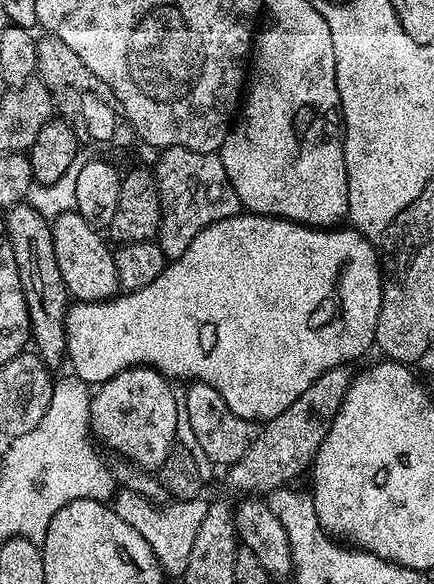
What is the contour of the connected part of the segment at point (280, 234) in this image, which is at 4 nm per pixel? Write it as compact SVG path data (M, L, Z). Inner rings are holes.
M240 212L231 218L217 220L217 224L209 224L197 236L193 236L193 244L181 252L181 256L170 259L167 267L153 280L153 284L145 284L140 290L128 290L105 302L72 301L67 307L65 332L67 333L67 358L71 362L70 369L81 380L90 384L108 382L113 376L131 369L132 366L149 366L158 370L164 378L187 378L186 380L202 380L208 382L221 396L225 396L225 404L237 412L245 421L262 424L271 418L281 416L313 380L317 380L334 366L351 364L367 349L375 346L375 329L377 316L383 307L383 272L381 254L376 243L353 228L316 228L302 226L299 222L290 222L284 218L271 218L268 214Z

